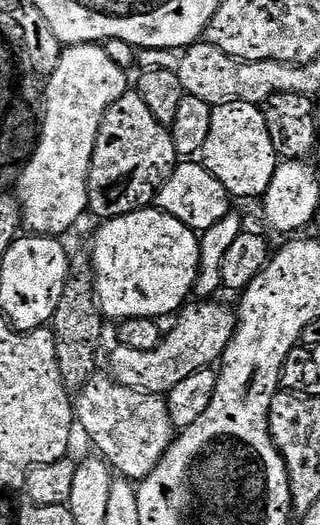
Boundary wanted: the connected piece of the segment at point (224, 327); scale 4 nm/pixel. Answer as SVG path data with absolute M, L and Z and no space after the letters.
M192 299L175 314L172 330L165 332L154 351L134 351L117 344L108 357L110 376L118 383L143 393L168 394L186 375L215 366L223 358L236 333L237 314L220 299Z

